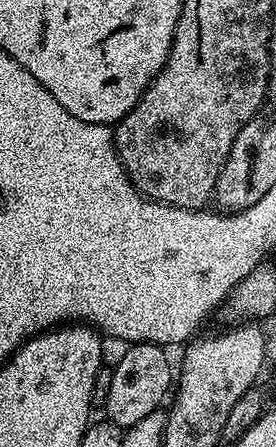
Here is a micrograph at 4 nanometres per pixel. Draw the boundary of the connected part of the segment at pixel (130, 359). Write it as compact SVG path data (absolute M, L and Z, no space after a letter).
M138 342L126 350L129 351L118 360L117 366L112 367L111 388L103 407L104 417L122 428L139 424L139 420L158 413L162 409L161 401L170 397L175 382L175 366L165 355L168 354L166 347L156 346L153 342Z

